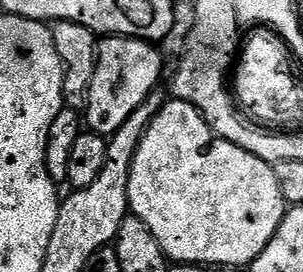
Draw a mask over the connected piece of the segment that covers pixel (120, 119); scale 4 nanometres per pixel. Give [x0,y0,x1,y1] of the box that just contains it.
[84,35,162,139]

